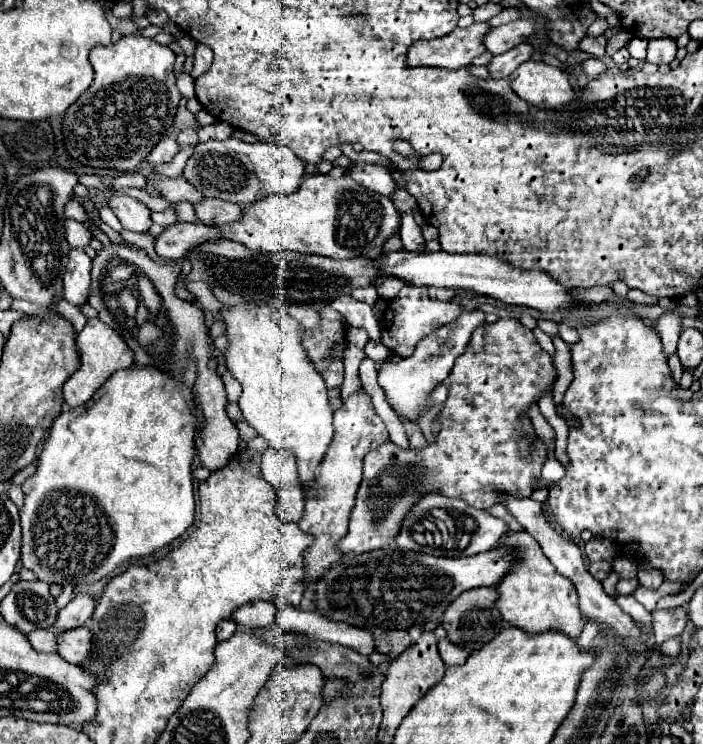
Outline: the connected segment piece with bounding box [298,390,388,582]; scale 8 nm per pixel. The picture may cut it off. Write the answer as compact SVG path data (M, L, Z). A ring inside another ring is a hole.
M364 390L360 394L352 394L342 404L342 408L334 412L334 438L328 446L328 452L324 454L324 460L316 470L316 478L304 490L304 516L298 522L304 532L314 534L312 546L304 552L308 580L316 582L328 566L342 558L336 550L336 544L348 532L348 518L354 506L356 490L362 482L362 458L386 440L388 430L374 412L374 406L370 398L364 394Z

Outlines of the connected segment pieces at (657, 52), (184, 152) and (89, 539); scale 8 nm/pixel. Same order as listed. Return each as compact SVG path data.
M662 38L662 40L648 40L648 54L646 62L652 64L670 64L676 58L676 42Z
M179 147L179 152L169 163L161 163L154 166L154 172L158 175L178 178L183 174L183 170L188 158L194 153L194 147Z
M194 364L188 366L186 374L182 376L182 388L176 380L172 380L168 374L162 374L156 368L138 368L132 366L128 370L120 370L116 374L112 374L112 378L108 378L104 382L104 386L100 388L100 392L96 392L96 396L78 408L72 408L70 412L62 412L52 428L50 428L50 436L44 442L44 450L38 458L38 470L34 476L30 476L24 484L24 506L20 508L20 520L22 520L22 564L24 568L32 570L38 580L46 582L46 584L58 584L58 586L86 586L86 584L94 584L102 578L106 578L108 574L112 574L118 566L130 562L130 560L138 560L138 558L146 558L150 554L154 554L156 550L168 546L172 540L176 540L180 534L184 534L192 522L194 522L194 490L192 490L192 458L194 458L194 432L196 432L196 420L192 416L192 384L196 378L196 370Z

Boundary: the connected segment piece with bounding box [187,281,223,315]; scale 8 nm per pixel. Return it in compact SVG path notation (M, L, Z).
M202 281L190 282L187 289L195 295L196 300L200 303L204 310L216 315L223 308L223 305L213 295L211 288Z

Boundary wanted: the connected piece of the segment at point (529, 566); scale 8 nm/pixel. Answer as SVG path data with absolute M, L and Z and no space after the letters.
M506 532L506 536L500 538L498 546L514 554L512 568L496 586L496 608L500 610L502 618L530 634L558 628L560 632L578 638L586 620L578 610L576 588L572 588L572 582L566 576L552 568L552 562L544 556L540 544L528 532Z

